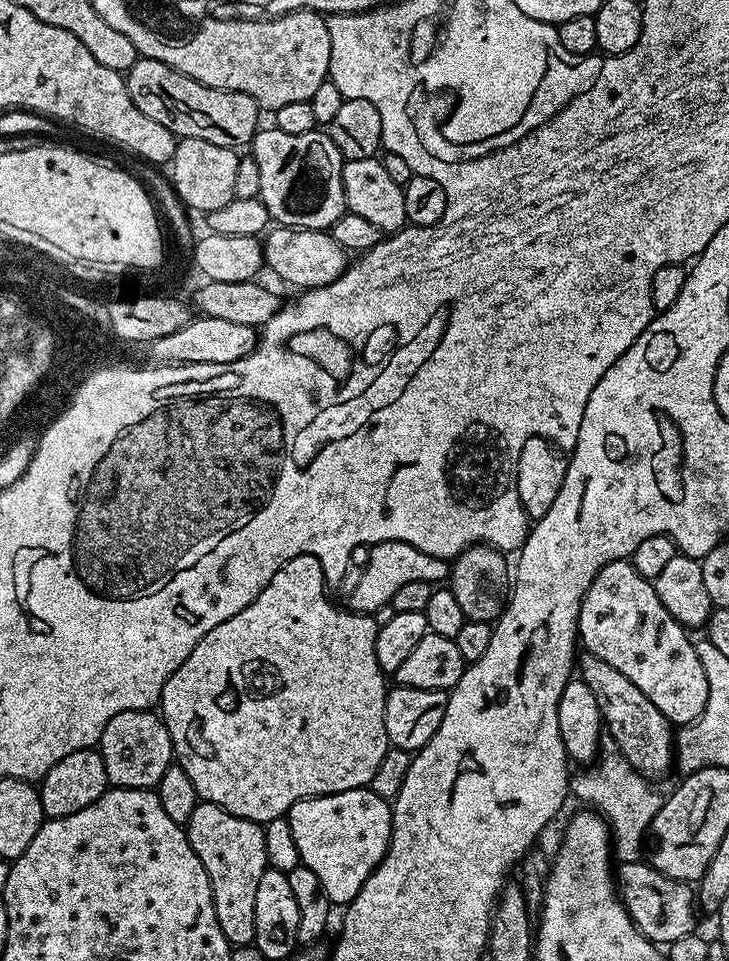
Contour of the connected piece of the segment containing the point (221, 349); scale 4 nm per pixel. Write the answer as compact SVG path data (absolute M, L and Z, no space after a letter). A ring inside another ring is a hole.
M200 314L191 319L188 325L152 342L150 350L156 362L187 366L231 366L234 362L246 360L256 349L257 343L256 328L242 326L242 322L229 322Z

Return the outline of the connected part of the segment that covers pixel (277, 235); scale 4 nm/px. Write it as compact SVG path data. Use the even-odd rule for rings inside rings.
M276 226L263 237L262 247L267 271L270 270L278 279L293 284L296 290L321 288L334 282L350 263L349 253L338 246L338 242L334 242L332 233L328 230L319 232L309 228Z

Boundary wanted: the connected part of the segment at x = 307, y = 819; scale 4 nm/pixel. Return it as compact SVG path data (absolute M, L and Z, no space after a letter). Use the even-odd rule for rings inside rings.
M368 786L342 790L329 796L312 796L309 800L294 802L286 819L290 830L294 830L294 842L298 842L301 864L305 864L307 868L314 870L314 874L318 874L322 890L336 906L347 906L352 903L358 890L362 890L366 878L370 878L373 870L380 865L392 837L392 809L389 801L374 794Z

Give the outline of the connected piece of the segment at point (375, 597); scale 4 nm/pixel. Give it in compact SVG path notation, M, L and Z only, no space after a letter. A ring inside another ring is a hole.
M391 540L373 544L367 552L368 561L365 562L364 569L361 570L360 577L357 578L356 585L353 586L352 593L346 601L347 607L354 612L376 614L379 608L387 609L391 605L394 593L402 586L406 586L406 582L426 582L436 586L447 581L450 576L449 561L442 559L439 555L422 554L422 550L406 542Z

